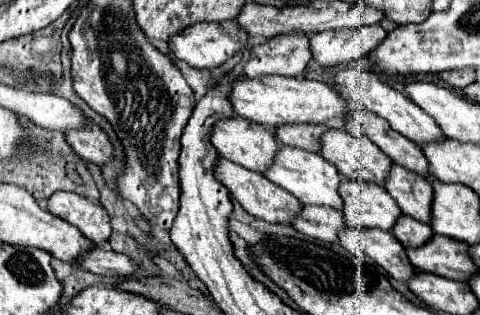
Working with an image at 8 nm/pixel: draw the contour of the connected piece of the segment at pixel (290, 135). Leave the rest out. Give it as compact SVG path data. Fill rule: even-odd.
M282 125L276 129L276 137L290 147L298 147L304 151L320 153L320 139L326 133L326 125Z

